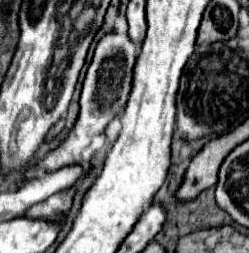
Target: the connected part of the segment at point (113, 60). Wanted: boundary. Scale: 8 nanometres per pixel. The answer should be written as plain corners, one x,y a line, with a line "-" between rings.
107,33
99,39
97,47
95,47
95,55
91,59
91,65
87,69
85,81
83,81
83,91
79,97
79,117
73,125
73,129
67,133
67,137
57,145
57,149
51,149
41,161
31,163
31,167
23,173
23,181
27,183
31,179
35,179
41,173
49,173
67,165
83,165
83,151
91,145
91,139
95,135
101,135
109,121
123,111
127,99
129,99
129,91
131,91
131,81
133,81
133,67
135,67
135,59
137,59
137,45
129,39
127,33

